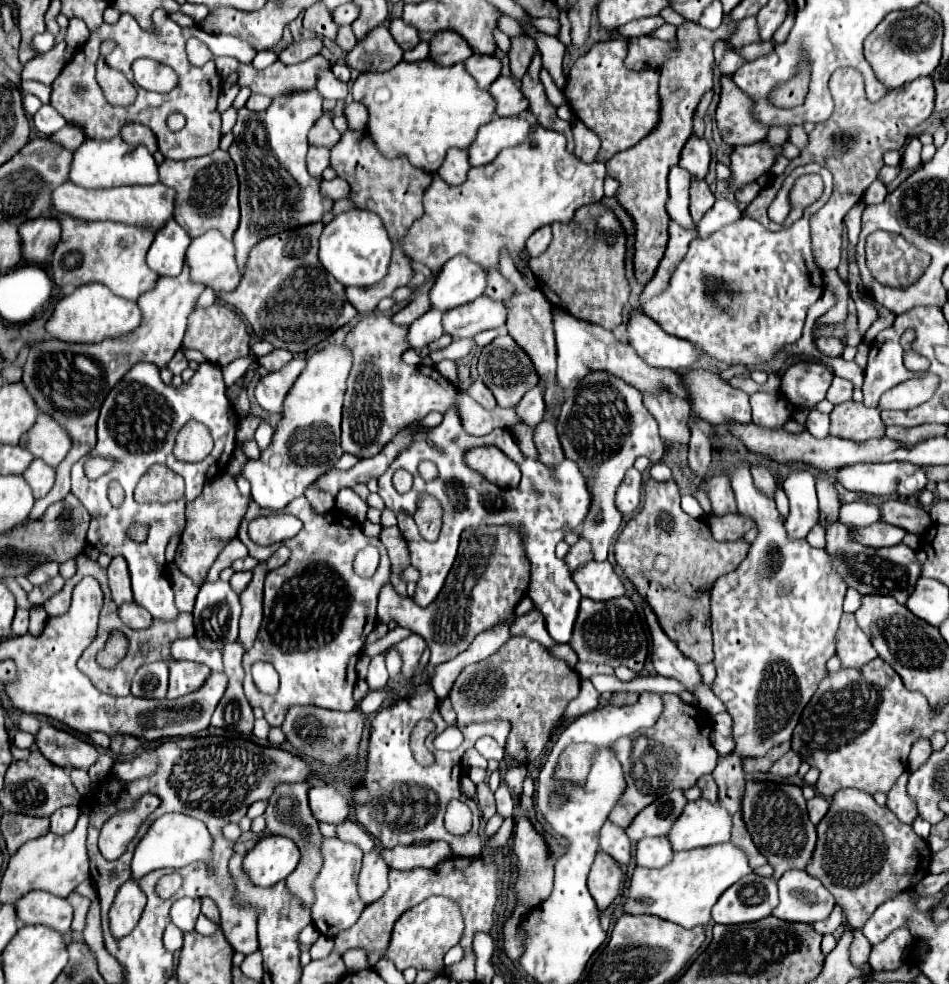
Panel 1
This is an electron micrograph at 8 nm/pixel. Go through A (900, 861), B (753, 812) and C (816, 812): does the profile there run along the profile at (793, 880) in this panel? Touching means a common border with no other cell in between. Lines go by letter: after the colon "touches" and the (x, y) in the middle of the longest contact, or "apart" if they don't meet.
A: touches (822, 885)
B: touches (790, 869)
C: apart

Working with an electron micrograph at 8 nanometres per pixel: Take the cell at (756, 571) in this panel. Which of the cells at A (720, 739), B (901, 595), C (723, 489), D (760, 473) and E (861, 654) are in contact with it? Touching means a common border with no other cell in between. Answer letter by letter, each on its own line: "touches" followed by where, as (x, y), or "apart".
A: touches (731, 729)
B: touches (835, 569)
C: touches (734, 494)
D: touches (758, 488)
E: touches (836, 633)

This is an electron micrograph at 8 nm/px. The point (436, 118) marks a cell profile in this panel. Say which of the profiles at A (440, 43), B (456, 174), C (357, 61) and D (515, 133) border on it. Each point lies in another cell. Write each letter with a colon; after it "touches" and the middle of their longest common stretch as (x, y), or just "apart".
A: touches (442, 64)
B: touches (446, 152)
C: touches (381, 71)
D: touches (478, 130)

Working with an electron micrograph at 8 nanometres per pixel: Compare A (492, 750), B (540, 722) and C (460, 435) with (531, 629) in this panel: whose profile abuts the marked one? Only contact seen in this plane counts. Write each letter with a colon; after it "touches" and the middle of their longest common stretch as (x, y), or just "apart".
A: apart
B: touches (530, 638)
C: touches (545, 624)

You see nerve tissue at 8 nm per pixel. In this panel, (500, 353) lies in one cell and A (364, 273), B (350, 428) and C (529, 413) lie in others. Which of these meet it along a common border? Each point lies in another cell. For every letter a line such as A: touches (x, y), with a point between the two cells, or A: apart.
A: apart
B: touches (505, 407)
C: touches (525, 393)

